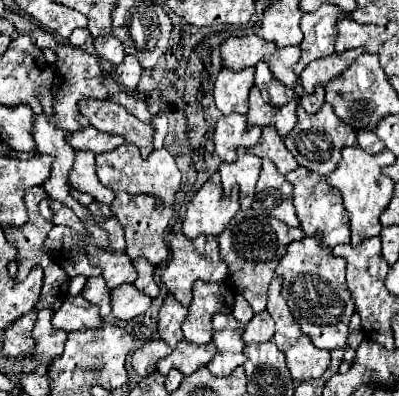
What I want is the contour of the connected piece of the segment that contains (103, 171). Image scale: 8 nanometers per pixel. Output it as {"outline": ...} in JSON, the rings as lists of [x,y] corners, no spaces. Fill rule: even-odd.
{"outline":[[[124,143],[124,145],[116,147],[114,151],[96,155],[96,175],[98,175],[100,183],[104,187],[112,189],[114,193],[126,191],[132,195],[138,195],[138,193],[152,195],[158,199],[160,205],[172,205],[174,195],[180,187],[180,171],[174,163],[174,157],[166,149],[152,151],[148,159],[142,159],[140,151],[132,143]]]}

